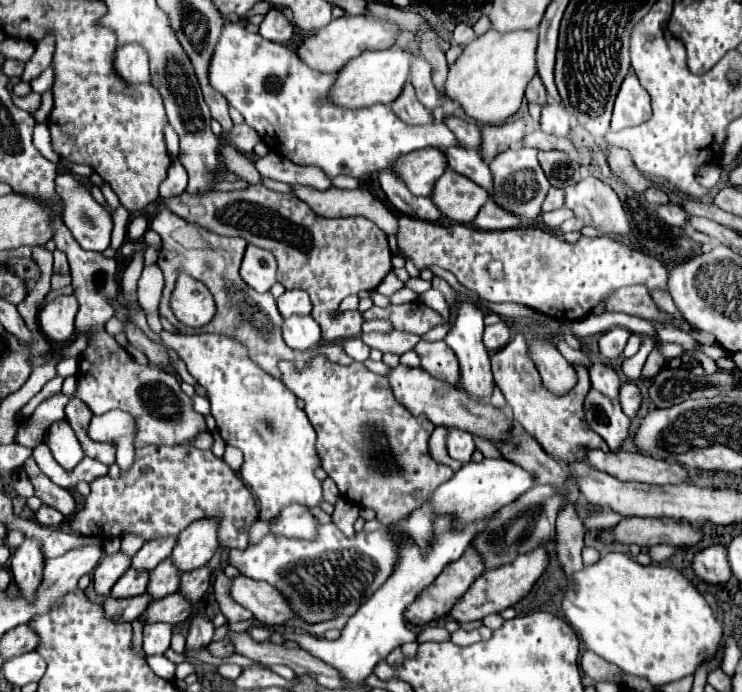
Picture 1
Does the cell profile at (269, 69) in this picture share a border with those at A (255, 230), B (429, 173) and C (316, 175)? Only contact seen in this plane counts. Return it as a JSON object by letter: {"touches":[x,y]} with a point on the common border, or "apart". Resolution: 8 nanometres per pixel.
{"A":"apart","B":{"touches":[417,149]},"C":{"touches":[302,165]}}

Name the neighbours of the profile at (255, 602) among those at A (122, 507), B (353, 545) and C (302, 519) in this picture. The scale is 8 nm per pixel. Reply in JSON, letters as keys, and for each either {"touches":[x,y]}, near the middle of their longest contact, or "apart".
{"A":{"touches":[237,601]},"B":{"touches":[277,589]},"C":"apart"}

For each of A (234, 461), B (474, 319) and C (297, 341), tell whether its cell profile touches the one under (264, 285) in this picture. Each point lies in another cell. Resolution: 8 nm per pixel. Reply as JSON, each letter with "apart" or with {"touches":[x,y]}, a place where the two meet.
{"A":"apart","B":"apart","C":"apart"}

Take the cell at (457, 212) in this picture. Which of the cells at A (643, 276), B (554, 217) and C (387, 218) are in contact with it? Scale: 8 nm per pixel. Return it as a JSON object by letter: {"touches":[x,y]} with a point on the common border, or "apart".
{"A":{"touches":[462,223]},"B":"apart","C":"apart"}

